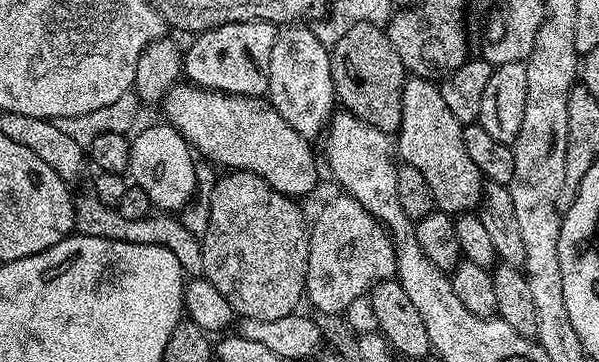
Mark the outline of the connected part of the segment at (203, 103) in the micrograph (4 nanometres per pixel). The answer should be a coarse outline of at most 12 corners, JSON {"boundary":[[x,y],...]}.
{"boundary":[[178,82],[164,119],[206,161],[284,196],[317,160],[268,99]]}

